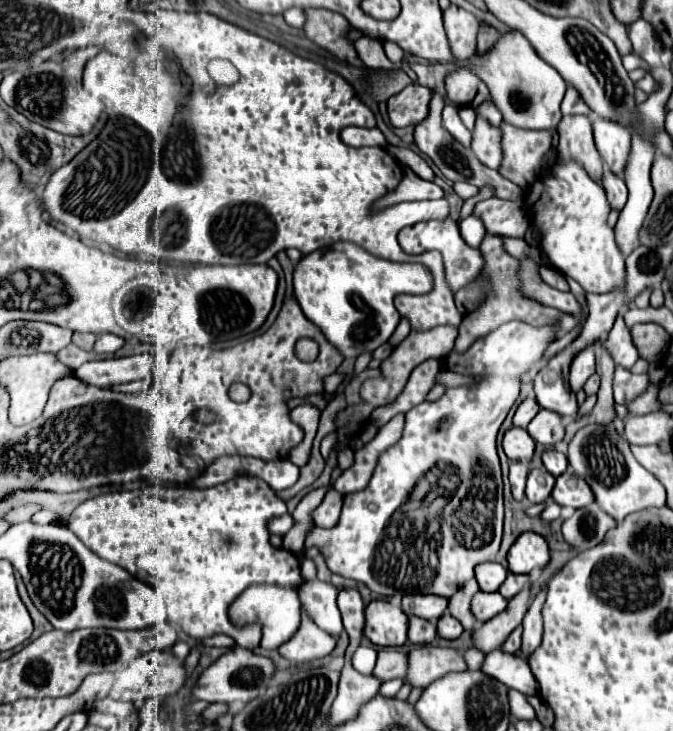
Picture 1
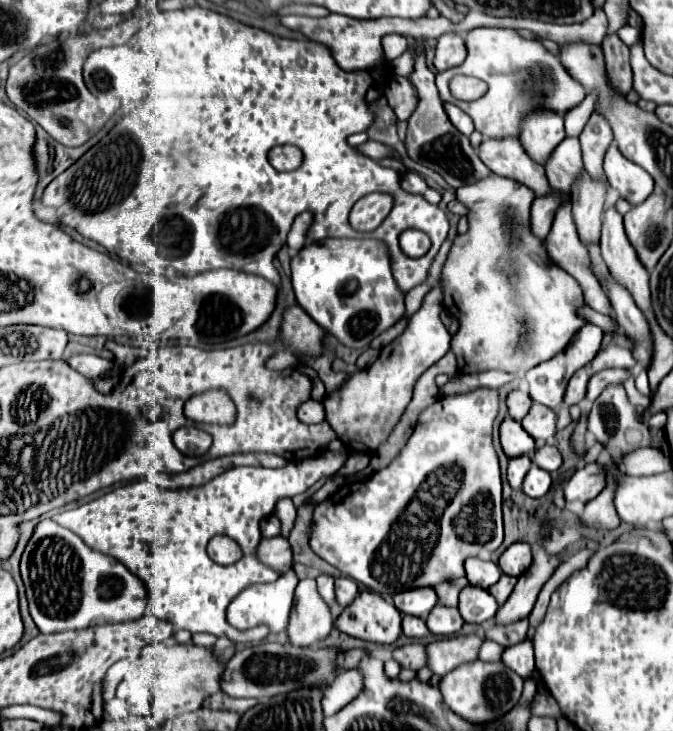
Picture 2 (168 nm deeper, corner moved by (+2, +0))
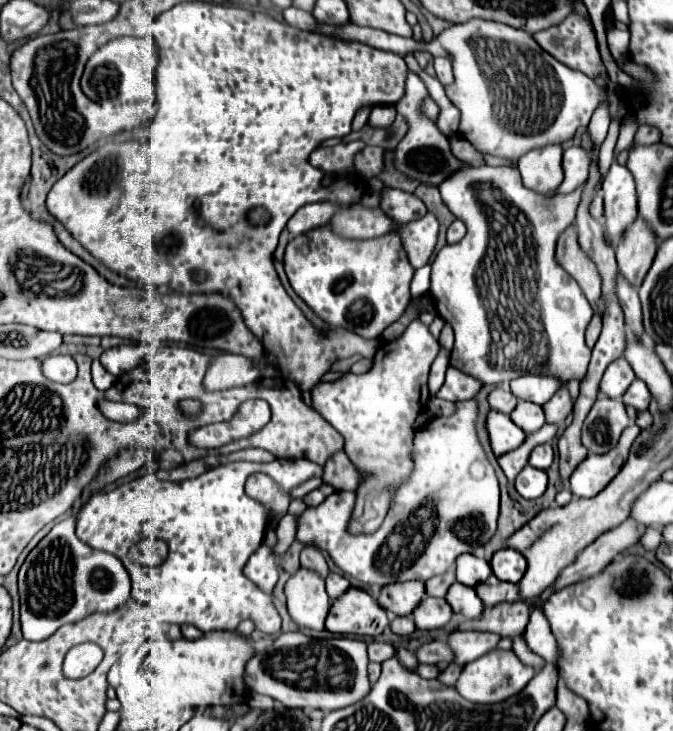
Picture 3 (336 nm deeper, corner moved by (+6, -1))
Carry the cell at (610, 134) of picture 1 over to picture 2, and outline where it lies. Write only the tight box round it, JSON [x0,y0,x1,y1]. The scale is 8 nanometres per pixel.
[604,143,654,205]

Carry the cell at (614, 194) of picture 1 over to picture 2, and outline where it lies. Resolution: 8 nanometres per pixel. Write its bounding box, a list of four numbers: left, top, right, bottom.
[600,205,650,313]

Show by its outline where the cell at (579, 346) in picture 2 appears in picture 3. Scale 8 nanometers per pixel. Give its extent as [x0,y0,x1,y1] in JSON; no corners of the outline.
[510,376,560,404]

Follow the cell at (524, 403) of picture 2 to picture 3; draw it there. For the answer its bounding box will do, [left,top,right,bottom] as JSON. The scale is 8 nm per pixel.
[488,386,516,414]

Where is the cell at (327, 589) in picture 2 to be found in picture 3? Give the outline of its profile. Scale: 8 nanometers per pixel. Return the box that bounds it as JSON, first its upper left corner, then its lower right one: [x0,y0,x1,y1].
[300,544,328,578]

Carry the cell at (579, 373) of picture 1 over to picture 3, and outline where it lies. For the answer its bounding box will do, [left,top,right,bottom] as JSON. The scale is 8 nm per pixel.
[542,388,572,424]

